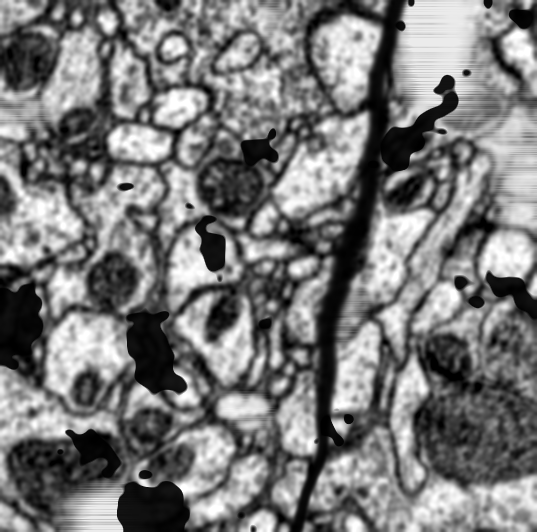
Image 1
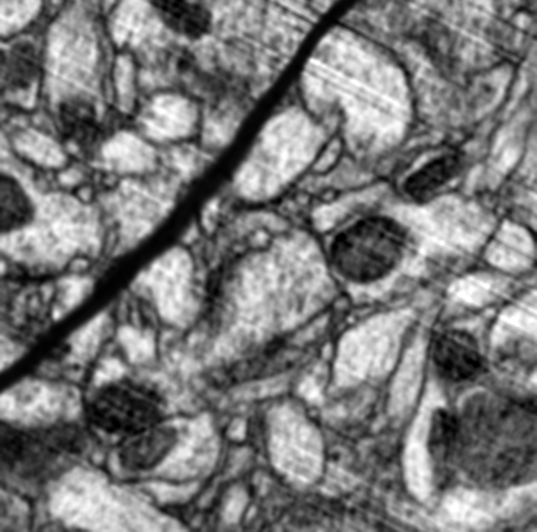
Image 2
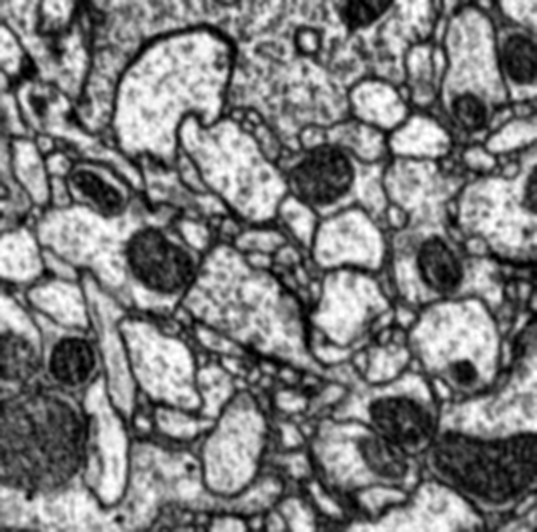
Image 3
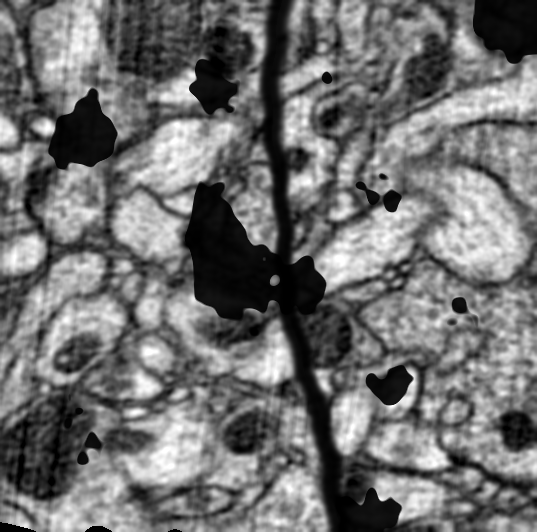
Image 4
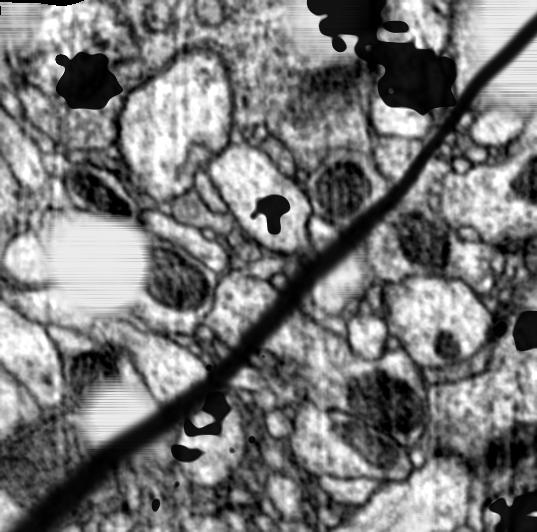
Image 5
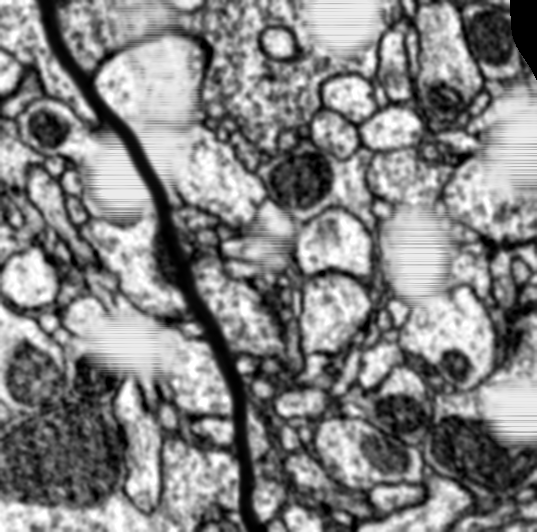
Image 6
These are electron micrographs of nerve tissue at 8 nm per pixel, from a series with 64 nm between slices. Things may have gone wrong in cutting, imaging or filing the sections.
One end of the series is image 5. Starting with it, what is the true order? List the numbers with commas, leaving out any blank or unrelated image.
5, 2, 3, 6, 1, 4

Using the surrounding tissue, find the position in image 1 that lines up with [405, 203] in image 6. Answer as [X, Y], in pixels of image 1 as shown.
[126, 217]

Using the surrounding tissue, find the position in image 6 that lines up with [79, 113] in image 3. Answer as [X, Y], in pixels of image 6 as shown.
[84, 125]

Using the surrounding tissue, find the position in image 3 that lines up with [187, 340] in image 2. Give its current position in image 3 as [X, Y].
[337, 352]

